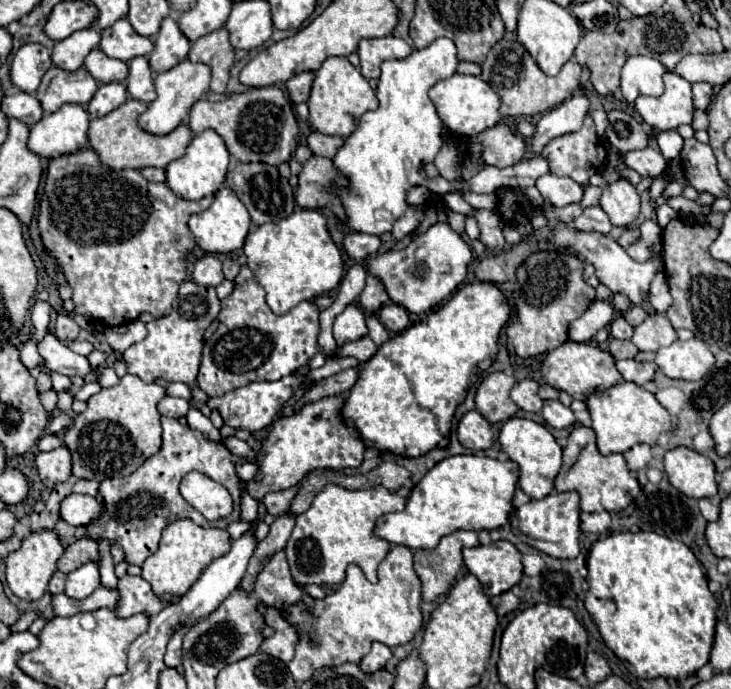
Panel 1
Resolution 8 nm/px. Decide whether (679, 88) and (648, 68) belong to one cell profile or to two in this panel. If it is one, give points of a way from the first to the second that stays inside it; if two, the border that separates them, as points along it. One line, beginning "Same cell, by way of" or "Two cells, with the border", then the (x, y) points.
Two cells, with the border (633, 104), (636, 101), (636, 98), (638, 98), (638, 96), (661, 96), (661, 93), (664, 93), (663, 77), (667, 71)

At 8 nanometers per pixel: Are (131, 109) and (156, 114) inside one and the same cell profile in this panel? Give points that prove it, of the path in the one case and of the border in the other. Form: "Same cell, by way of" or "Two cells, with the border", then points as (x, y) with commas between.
Two cells, with the border (149, 105), (148, 109), (139, 119), (140, 126), (146, 132), (157, 135), (169, 134), (183, 121)

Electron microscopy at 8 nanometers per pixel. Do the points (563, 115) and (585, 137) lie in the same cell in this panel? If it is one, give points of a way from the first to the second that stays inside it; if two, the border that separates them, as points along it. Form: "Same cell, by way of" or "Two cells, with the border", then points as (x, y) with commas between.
Two cells, with the border (542, 153), (544, 146), (550, 140), (580, 130), (586, 116), (589, 115)

